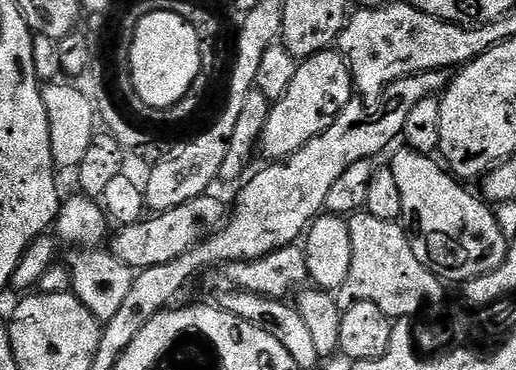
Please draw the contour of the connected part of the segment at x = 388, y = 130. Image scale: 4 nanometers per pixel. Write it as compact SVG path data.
M436 68L408 76L387 86L369 106L355 96L336 116L335 122L285 161L266 165L241 190L224 228L197 245L192 253L202 268L265 257L276 249L294 245L309 225L324 211L327 193L336 179L354 162L374 159L396 137L404 133L407 114L416 102L444 93L451 79L448 71Z

